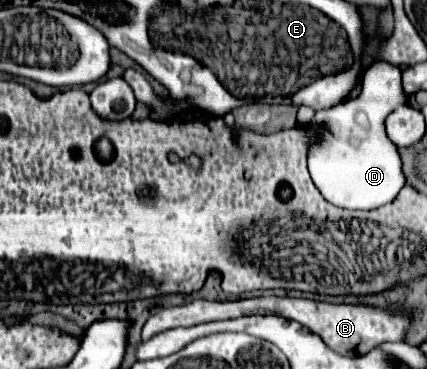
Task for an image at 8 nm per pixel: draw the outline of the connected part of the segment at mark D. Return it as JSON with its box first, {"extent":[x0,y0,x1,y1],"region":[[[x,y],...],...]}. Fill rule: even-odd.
{"extent":[307,61,407,209],"region":[[[375,61],[363,73],[363,91],[357,99],[313,115],[309,127],[315,127],[319,141],[311,143],[307,163],[313,183],[329,203],[343,209],[375,209],[397,197],[405,177],[397,147],[385,135],[385,115],[403,103],[407,97],[401,89],[401,69]]]}

